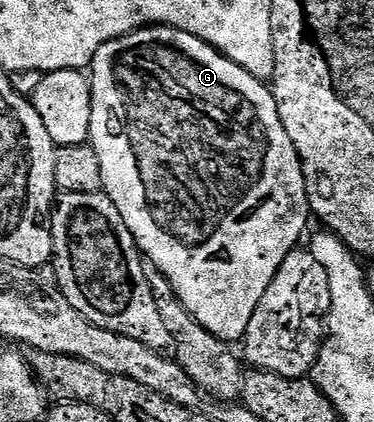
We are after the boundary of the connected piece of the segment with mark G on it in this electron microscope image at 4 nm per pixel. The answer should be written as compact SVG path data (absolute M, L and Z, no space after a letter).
M151 25L104 43L100 51L96 51L90 77L90 94L92 123L89 144L100 159L102 189L112 199L112 203L116 203L116 211L120 211L128 231L132 231L134 242L138 244L145 260L156 263L156 267L173 287L180 303L184 303L184 307L194 316L196 323L200 323L200 327L212 331L212 335L227 343L241 342L280 263L284 263L288 254L294 252L301 242L298 240L301 239L306 224L312 221L302 164L292 139L288 139L288 131L284 131L284 123L280 123L271 86L265 81L257 81L251 73L244 71L244 67L232 63L232 59L204 43L204 39L196 39L196 35L188 35L188 31L180 31L167 25Z

